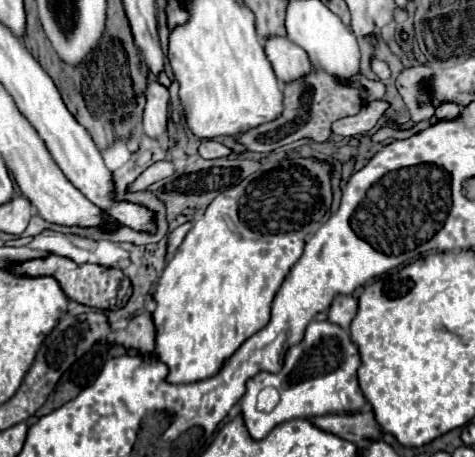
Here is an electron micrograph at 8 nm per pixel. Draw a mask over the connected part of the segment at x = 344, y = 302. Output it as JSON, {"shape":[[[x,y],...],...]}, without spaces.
{"shape":[[[347,294],[335,296],[335,300],[329,306],[329,322],[339,324],[343,330],[349,330],[351,320],[357,314],[357,300]]]}

